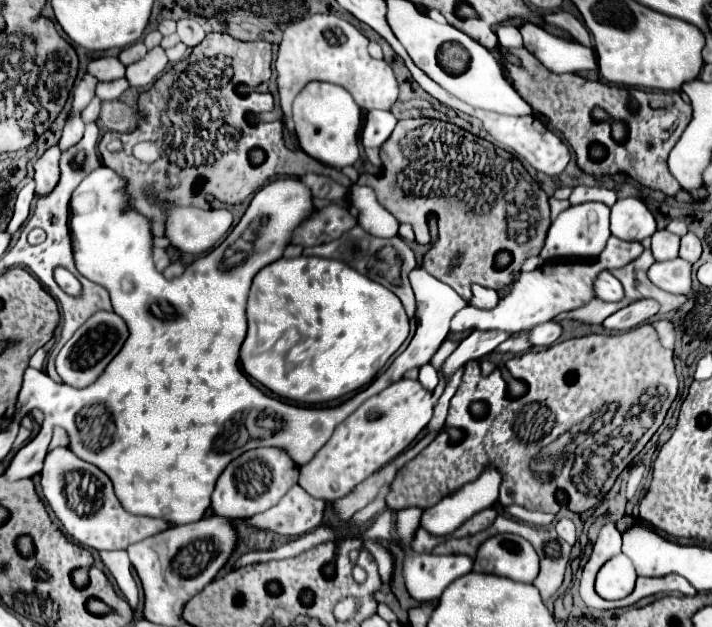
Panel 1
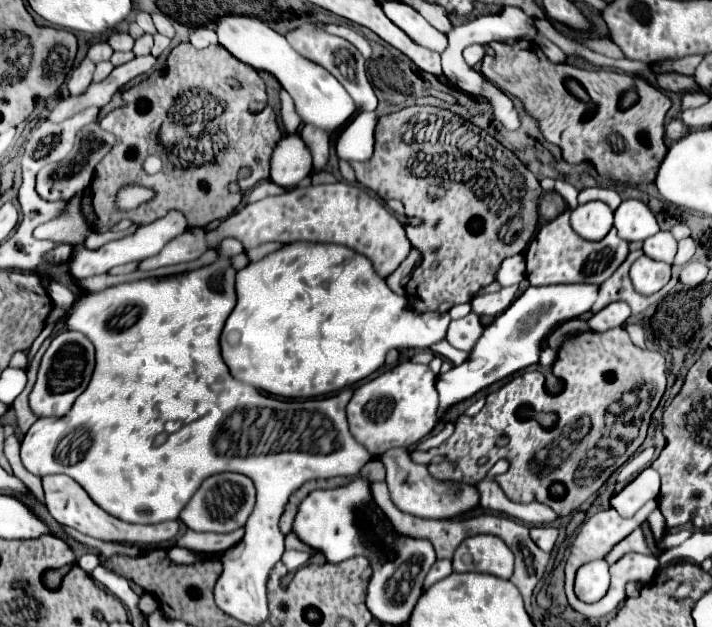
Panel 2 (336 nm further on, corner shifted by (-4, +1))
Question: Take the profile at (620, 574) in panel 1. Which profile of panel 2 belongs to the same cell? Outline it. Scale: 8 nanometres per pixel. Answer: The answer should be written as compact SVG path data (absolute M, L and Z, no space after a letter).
M593 560L583 564L575 574L575 594L583 602L597 602L609 588L609 564L605 560Z

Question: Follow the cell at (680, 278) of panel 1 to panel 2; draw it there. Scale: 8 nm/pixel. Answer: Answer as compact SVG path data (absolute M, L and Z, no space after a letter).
M639 256L633 262L629 276L639 294L655 294L669 282L671 266L665 262L655 262L649 256Z

